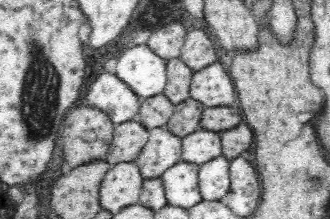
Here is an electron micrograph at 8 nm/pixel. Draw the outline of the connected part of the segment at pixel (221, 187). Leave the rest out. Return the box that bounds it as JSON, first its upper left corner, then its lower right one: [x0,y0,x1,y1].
[199,157,231,201]

